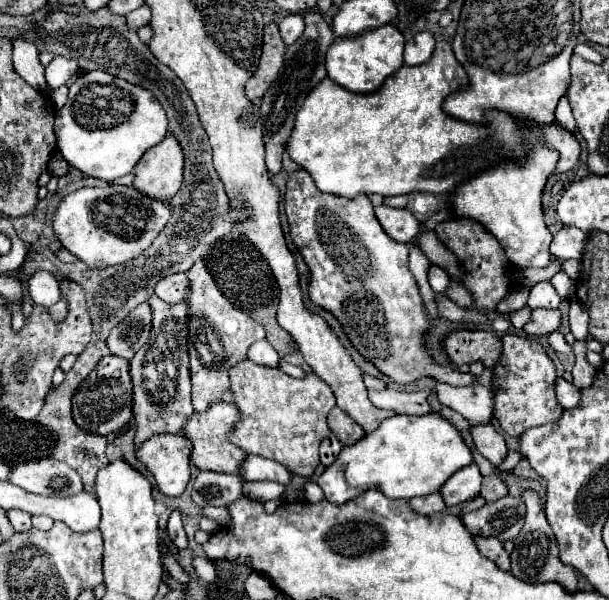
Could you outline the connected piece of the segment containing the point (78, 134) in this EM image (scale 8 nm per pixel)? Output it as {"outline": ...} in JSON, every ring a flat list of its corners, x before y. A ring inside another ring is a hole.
{"outline":[[104,71,78,75,70,85,68,103,56,109,56,137,62,157,82,173,112,181,128,175,140,157,158,145,168,133,168,119,162,105,148,89,112,77]]}

